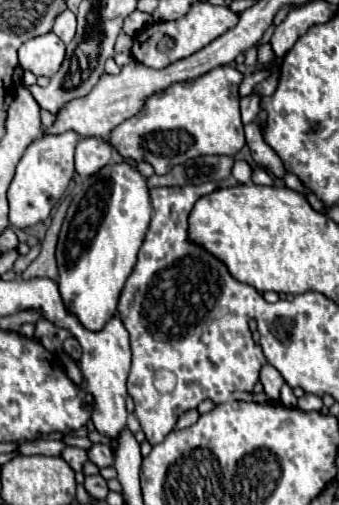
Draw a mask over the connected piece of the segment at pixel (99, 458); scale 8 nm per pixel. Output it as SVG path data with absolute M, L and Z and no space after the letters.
M93 445L89 451L89 461L93 461L99 469L103 467L111 467L115 457L113 457L113 449L109 445Z

